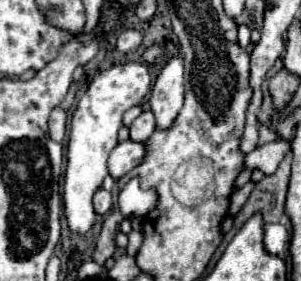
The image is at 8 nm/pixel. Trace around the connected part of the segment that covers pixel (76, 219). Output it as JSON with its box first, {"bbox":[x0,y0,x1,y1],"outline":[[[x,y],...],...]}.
{"bbox":[64,62,150,234],"outline":[[[126,62],[112,66],[108,70],[98,72],[88,90],[80,98],[72,122],[70,122],[70,136],[68,136],[68,168],[64,176],[64,214],[68,228],[76,234],[86,234],[94,224],[94,208],[92,196],[102,186],[102,180],[108,176],[108,154],[118,144],[118,130],[122,126],[122,116],[132,106],[140,104],[140,100],[150,90],[150,72],[146,64],[140,62]]]}

